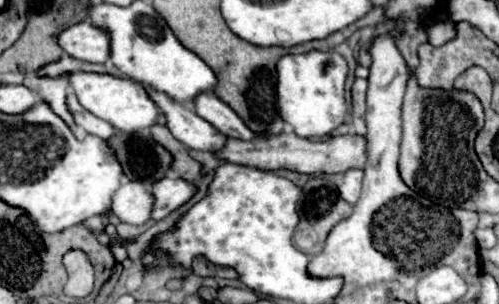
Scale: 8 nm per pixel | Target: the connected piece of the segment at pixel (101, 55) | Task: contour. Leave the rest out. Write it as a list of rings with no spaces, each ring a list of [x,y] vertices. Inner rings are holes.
[[[91,21],[77,23],[59,35],[59,45],[71,57],[87,63],[107,63],[111,57],[111,37],[105,29],[95,27]]]

